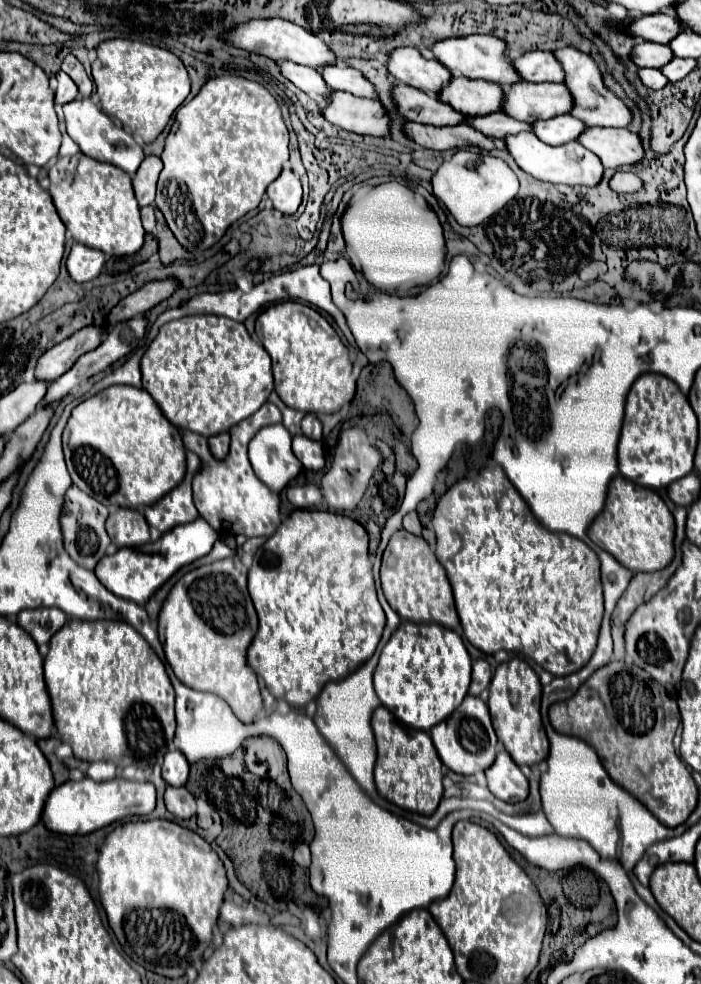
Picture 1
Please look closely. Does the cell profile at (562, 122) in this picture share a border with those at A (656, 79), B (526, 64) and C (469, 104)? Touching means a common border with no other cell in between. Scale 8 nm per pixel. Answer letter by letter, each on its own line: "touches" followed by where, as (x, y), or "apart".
A: apart
B: apart
C: apart

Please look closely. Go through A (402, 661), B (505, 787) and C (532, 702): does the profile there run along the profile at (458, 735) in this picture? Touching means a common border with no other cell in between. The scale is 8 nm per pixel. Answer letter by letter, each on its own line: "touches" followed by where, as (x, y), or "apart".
A: touches (450, 713)
B: touches (493, 760)
C: touches (491, 723)

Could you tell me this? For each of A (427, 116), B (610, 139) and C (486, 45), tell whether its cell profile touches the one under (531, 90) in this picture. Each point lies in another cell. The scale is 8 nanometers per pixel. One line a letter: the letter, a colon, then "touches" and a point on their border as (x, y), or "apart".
A: apart
B: apart
C: touches (511, 84)

